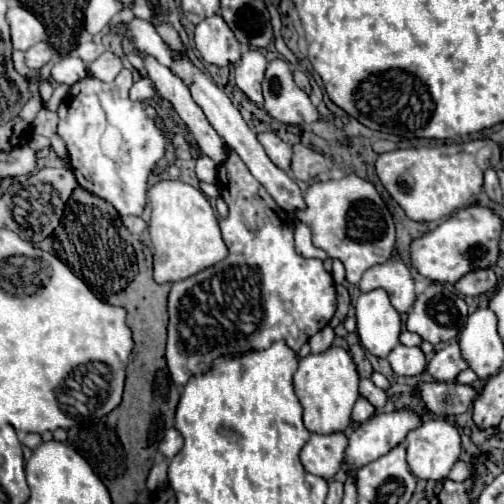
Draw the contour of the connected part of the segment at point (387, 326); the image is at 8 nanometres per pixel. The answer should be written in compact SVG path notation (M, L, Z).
M374 288L360 294L356 302L356 322L360 342L370 354L386 358L398 344L398 336L402 330L400 314L390 304L386 290Z

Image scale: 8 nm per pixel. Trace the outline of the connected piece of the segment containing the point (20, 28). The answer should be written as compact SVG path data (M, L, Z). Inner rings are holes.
M10 8L8 10L8 24L12 32L12 44L16 50L28 50L30 46L46 40L46 30L40 20L24 8Z

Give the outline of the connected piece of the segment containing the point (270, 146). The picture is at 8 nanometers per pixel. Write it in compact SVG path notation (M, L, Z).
M260 132L258 142L264 146L268 158L282 170L288 170L290 158L292 158L292 148L284 140L280 140L278 134L274 132Z

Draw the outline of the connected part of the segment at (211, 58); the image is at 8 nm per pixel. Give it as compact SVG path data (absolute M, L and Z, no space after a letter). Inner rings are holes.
M214 14L196 26L194 42L202 58L210 64L232 66L240 60L240 44L220 14Z

